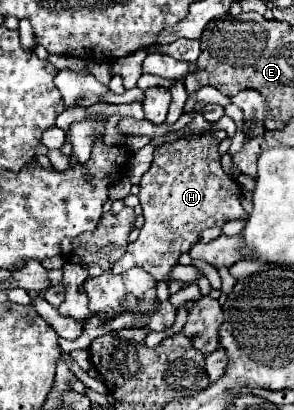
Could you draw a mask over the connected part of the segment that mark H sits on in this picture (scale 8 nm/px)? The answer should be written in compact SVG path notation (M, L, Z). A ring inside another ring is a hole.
M224 130L204 132L198 136L180 138L170 144L162 144L154 152L154 162L140 182L140 206L144 210L146 224L140 230L140 238L128 244L126 254L114 264L112 272L122 274L134 266L146 270L154 280L168 280L168 272L182 252L188 252L198 242L198 234L208 226L222 226L226 220L238 220L246 216L240 196L242 190L220 166L218 144L226 138Z

